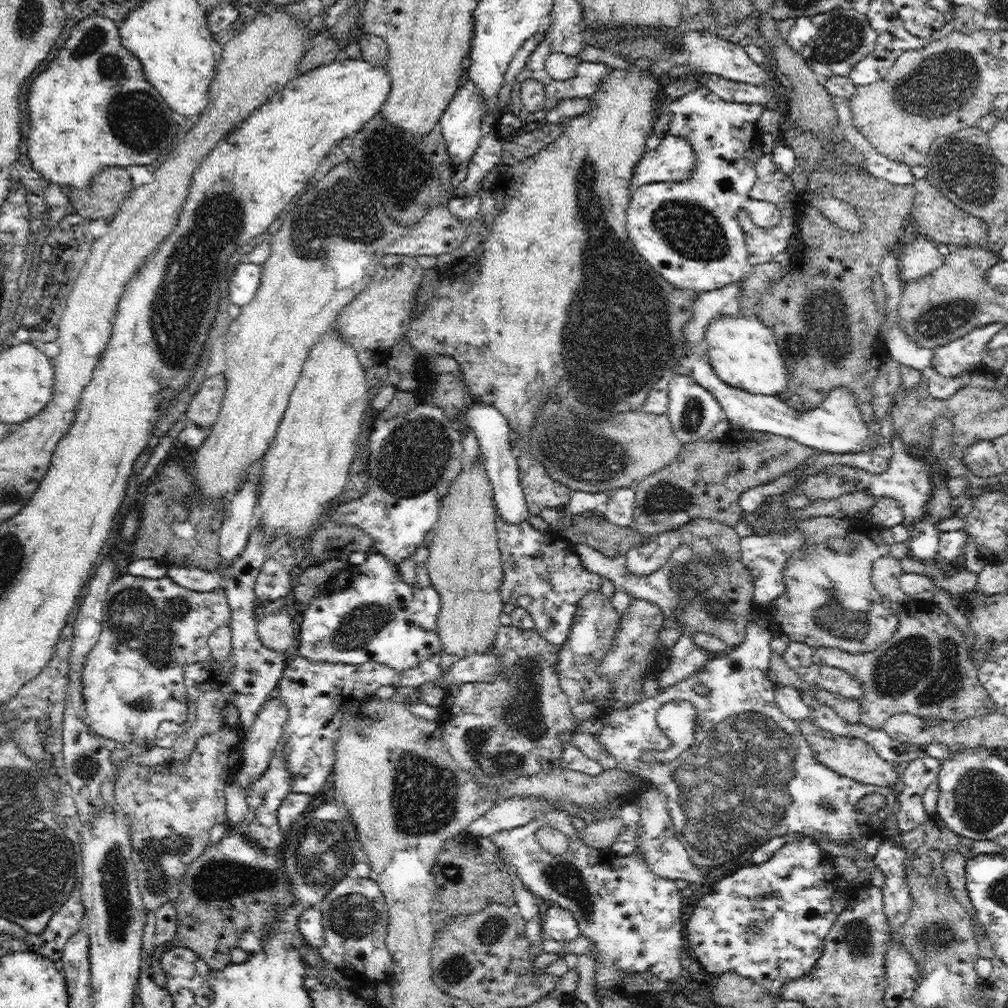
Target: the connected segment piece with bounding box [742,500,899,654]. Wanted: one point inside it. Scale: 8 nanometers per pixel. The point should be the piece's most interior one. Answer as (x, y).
(830, 601)

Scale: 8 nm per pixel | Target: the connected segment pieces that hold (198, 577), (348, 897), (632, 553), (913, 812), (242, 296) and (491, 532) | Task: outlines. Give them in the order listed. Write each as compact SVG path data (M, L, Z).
M170 568L168 577L184 588L196 592L210 592L221 587L224 577L216 571L200 570L200 568Z
M344 876L324 896L320 904L325 945L318 948L323 960L341 969L346 975L361 974L365 983L390 981L393 958L385 945L388 907L378 883L370 877L357 879Z
M679 529L664 530L649 536L642 546L632 546L626 554L628 570L638 577L652 575L668 562L672 550L676 550L680 544Z
M926 756L916 758L908 763L901 782L904 790L899 794L896 815L898 825L904 833L916 829L924 823L927 812L924 809L923 796L927 788L937 781L940 772L940 761Z
M242 260L236 265L229 282L230 302L239 308L246 306L256 296L261 279L261 265Z
M480 450L480 456L474 462L464 460L462 470L448 488L448 494L441 499L439 517L432 528L434 538L430 546L427 546L429 555L425 562L430 575L431 587L438 591L440 597L441 607L436 624L442 649L447 650L458 659L492 651L498 626L500 626L499 618L504 606L500 596L500 587L504 582L504 573L495 519L493 488L484 468L483 454Z

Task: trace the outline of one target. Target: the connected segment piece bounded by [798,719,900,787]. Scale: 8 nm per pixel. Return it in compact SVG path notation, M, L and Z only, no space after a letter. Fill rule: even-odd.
M809 719L798 721L798 726L810 745L816 762L824 764L838 775L856 780L861 784L888 787L896 786L900 780L895 764L891 761L884 761L868 742L856 737L834 735L830 731L820 729Z

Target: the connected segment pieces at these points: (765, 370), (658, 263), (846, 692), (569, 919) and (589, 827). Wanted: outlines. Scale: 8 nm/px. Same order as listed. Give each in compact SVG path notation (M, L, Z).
M722 314L707 327L706 339L710 347L708 360L720 380L752 394L779 396L787 387L790 373L772 328L765 326L758 318L746 318L742 314Z
M705 84L688 92L685 96L678 98L674 101L666 100L661 103L659 107L659 113L664 113L670 116L671 122L669 124L669 134L674 136L682 136L686 139L686 142L691 146L694 151L695 163L691 170L689 179L680 182L668 181L659 183L644 184L644 186L638 187L633 193L631 193L631 199L627 208L627 231L628 236L632 240L635 246L636 252L638 252L643 259L655 270L656 274L663 276L666 281L676 286L676 288L682 288L684 290L693 290L696 293L710 292L719 288L724 288L728 284L734 284L744 277L747 270L745 264L745 256L748 254L748 249L745 243L745 236L739 220L737 219L737 213L742 210L747 212L752 219L754 225L761 228L775 227L781 220L781 212L777 208L776 204L767 200L754 200L750 198L749 192L752 190L754 184L757 181L757 174L754 166L758 162L758 158L764 153L757 147L757 141L759 139L760 132L758 130L758 120L762 116L762 110L764 106L760 104L743 104L738 102L731 102L723 100L714 94L710 88Z
M821 665L815 678L815 686L831 693L841 694L846 698L860 700L862 698L862 687L856 675L850 675L842 669Z
M550 904L542 921L542 929L548 937L558 942L570 942L581 934L574 914L556 904Z
M607 817L597 823L587 824L579 830L580 841L592 849L605 850L612 847L618 835L626 830L620 817Z

